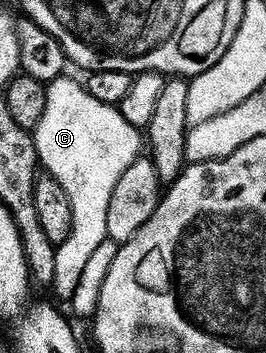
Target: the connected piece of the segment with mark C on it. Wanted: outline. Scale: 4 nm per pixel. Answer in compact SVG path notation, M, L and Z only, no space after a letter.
M65 74L58 78L49 81L45 88L46 92L46 109L42 112L42 119L38 122L38 126L32 130L33 140L35 142L35 150L37 154L37 161L41 164L41 167L47 172L47 175L53 177L62 188L67 203L71 211L71 224L68 231L68 236L65 240L56 247L55 252L55 264L54 264L54 278L51 283L51 289L54 290L54 297L57 301L64 300L64 302L71 301L74 294L74 290L77 289L78 280L82 276L83 267L86 266L87 259L93 254L95 247L100 246L101 243L107 239L108 231L106 230L106 211L110 204L110 198L113 197L114 187L117 186L119 178L129 168L130 165L136 159L139 159L141 155L141 148L144 148L144 138L139 130L139 127L134 126L121 114L120 110L111 104L102 103L101 100L94 98L87 92L87 89L80 83L80 85L72 78L71 75Z

